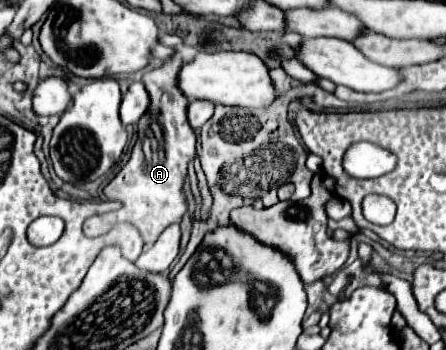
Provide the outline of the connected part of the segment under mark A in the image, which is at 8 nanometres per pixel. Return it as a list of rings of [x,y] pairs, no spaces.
[[[176,52],[160,68],[144,74],[142,82],[150,94],[150,106],[138,122],[138,140],[132,148],[130,160],[104,186],[106,198],[120,200],[124,206],[118,212],[88,218],[84,222],[86,236],[106,234],[116,222],[130,222],[142,232],[146,242],[144,248],[150,248],[164,228],[180,222],[186,214],[188,204],[182,194],[182,184],[186,178],[186,166],[196,156],[196,134],[188,122],[188,98],[178,86],[180,68],[182,58]]]

